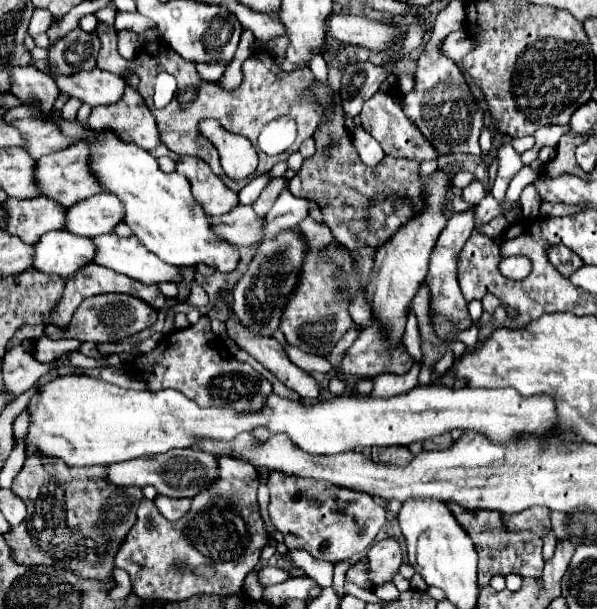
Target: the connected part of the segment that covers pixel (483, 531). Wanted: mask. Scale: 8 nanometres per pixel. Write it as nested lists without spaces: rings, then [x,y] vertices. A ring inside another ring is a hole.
[[[455,501],[447,503],[461,527],[469,533],[469,537],[475,543],[475,549],[479,553],[479,585],[489,585],[489,579],[493,575],[509,575],[517,573],[521,577],[541,577],[543,573],[543,557],[541,547],[543,541],[533,531],[521,531],[521,533],[509,533],[501,521],[501,513],[497,511],[485,511],[485,509],[465,509],[457,505]]]

